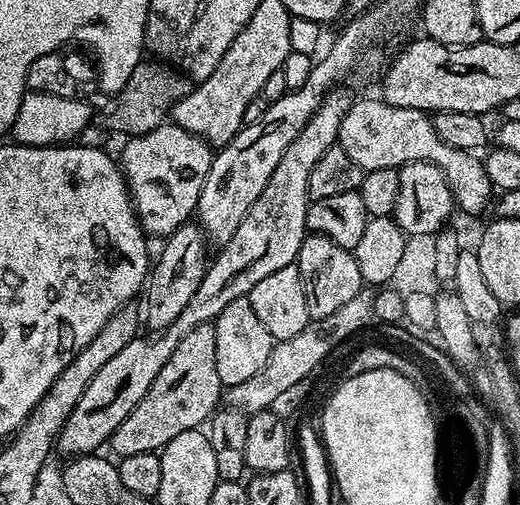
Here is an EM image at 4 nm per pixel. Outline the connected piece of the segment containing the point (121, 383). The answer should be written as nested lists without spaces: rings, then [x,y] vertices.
[[[333,90],[324,97],[310,122],[302,126],[302,134],[298,134],[298,138],[286,146],[286,154],[282,154],[278,166],[274,166],[274,174],[270,174],[266,190],[262,190],[258,202],[250,206],[234,238],[222,245],[217,256],[215,253],[211,257],[202,282],[198,282],[198,290],[194,290],[186,310],[178,314],[169,328],[152,332],[148,336],[137,334],[130,342],[126,342],[126,347],[119,354],[114,354],[114,358],[106,362],[106,366],[102,366],[102,370],[98,370],[98,374],[94,374],[94,378],[90,378],[82,398],[78,398],[78,406],[74,406],[58,437],[58,452],[60,448],[64,458],[86,456],[103,449],[100,447],[103,444],[105,447],[111,441],[114,430],[126,422],[130,410],[142,402],[154,378],[158,378],[162,366],[170,362],[170,354],[174,354],[178,342],[182,342],[190,330],[213,323],[216,316],[222,314],[226,306],[230,306],[230,302],[245,299],[248,292],[254,290],[262,278],[266,278],[266,274],[274,274],[274,270],[282,270],[282,266],[297,263],[300,247],[308,232],[306,214],[310,203],[310,170],[314,170],[318,158],[322,158],[330,146],[338,143],[342,118],[346,118],[354,102],[353,97],[340,91],[344,90]]]

